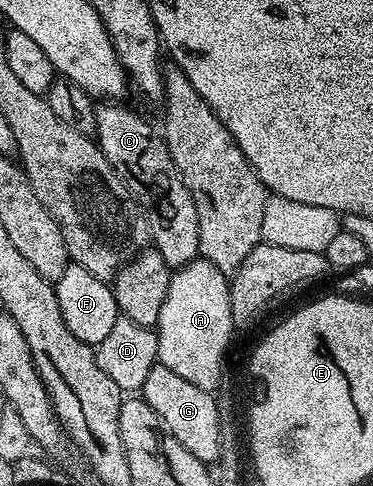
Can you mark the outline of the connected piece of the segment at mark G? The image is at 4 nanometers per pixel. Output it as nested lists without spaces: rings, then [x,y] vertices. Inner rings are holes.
[[[157,362],[152,369],[148,369],[148,378],[140,392],[140,398],[160,417],[162,426],[192,457],[196,457],[201,463],[214,465],[219,462],[221,453],[221,425],[218,421],[217,401],[211,392],[184,381],[184,377],[166,368],[164,364]]]

